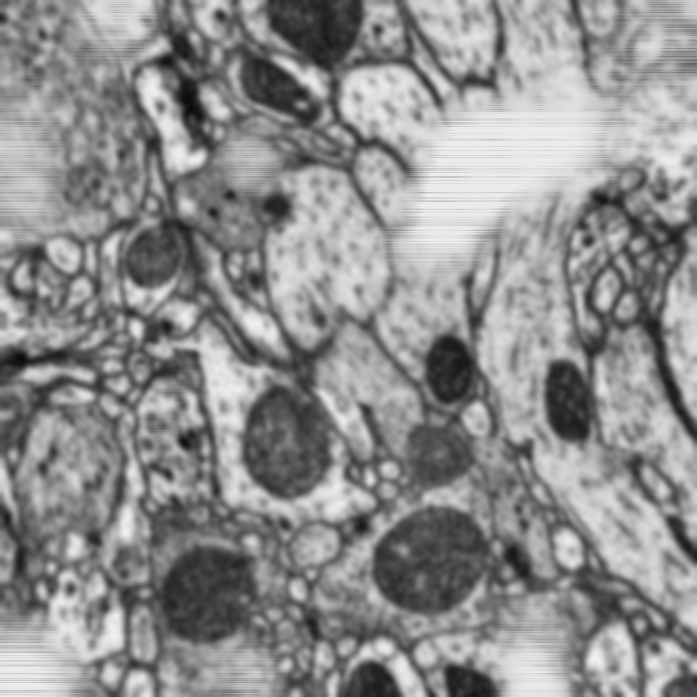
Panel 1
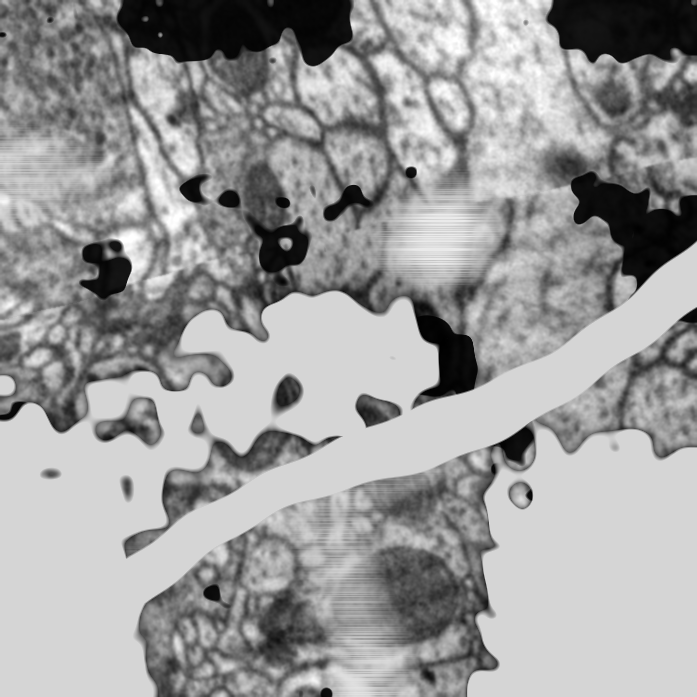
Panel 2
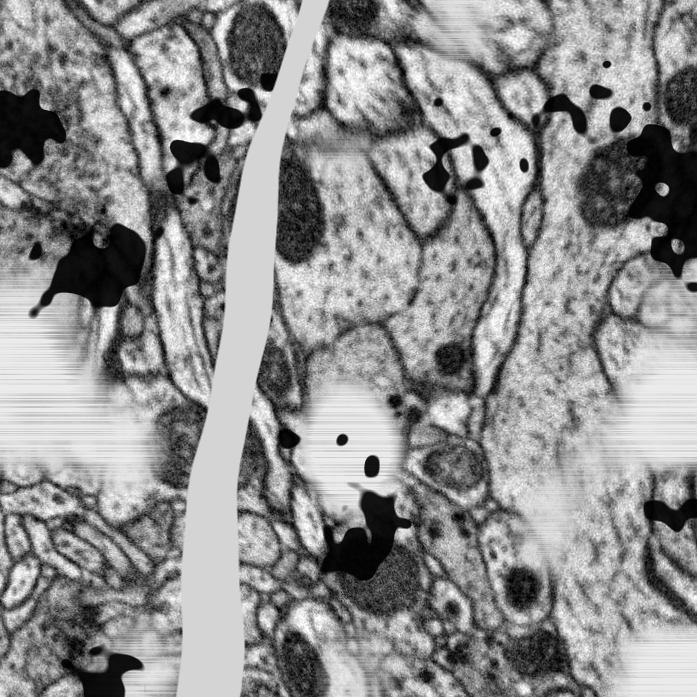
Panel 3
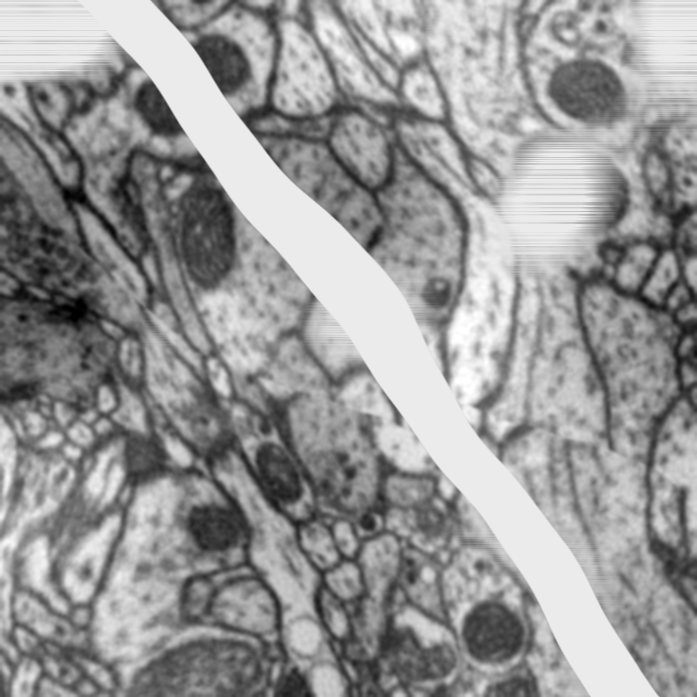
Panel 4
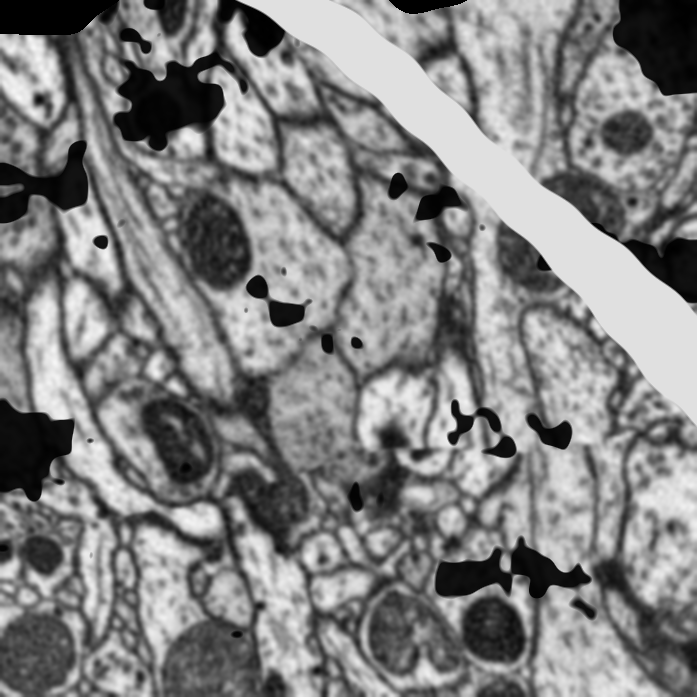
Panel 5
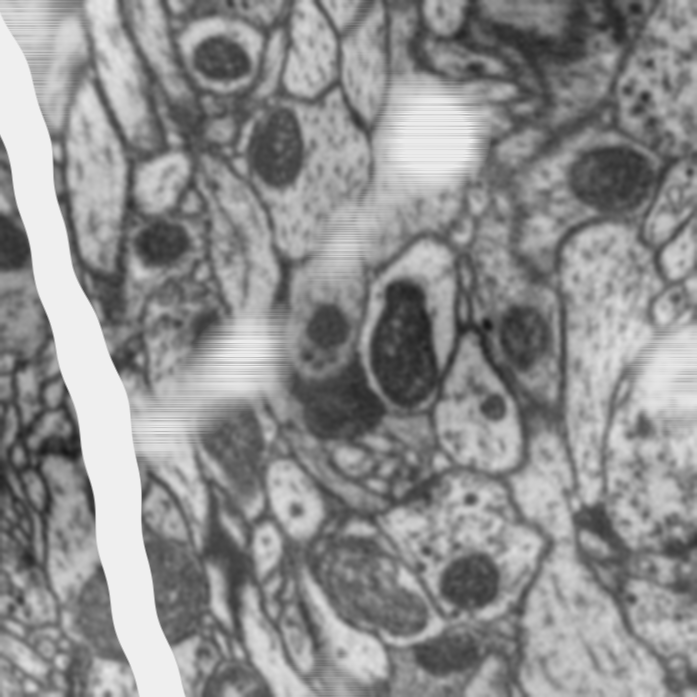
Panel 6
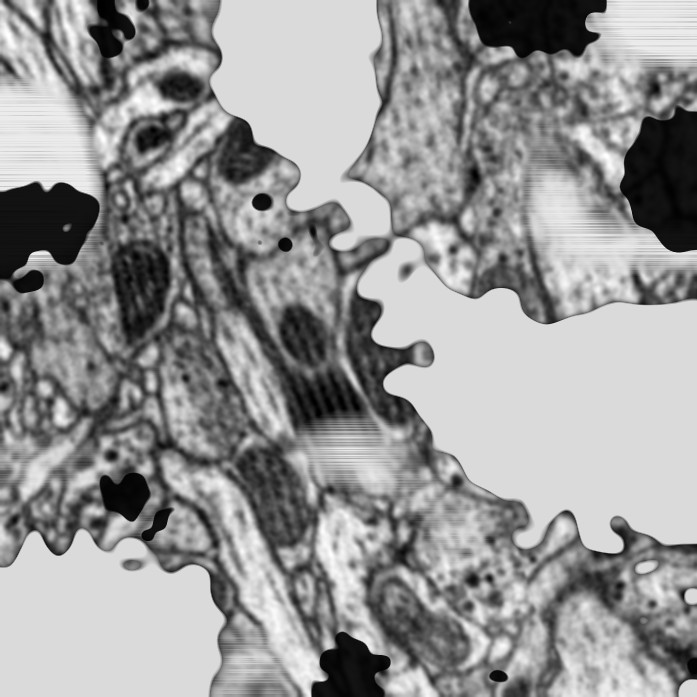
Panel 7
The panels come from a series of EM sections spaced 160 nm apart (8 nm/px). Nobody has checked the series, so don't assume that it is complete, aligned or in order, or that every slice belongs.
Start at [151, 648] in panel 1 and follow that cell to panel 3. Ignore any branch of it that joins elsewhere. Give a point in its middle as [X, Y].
[17, 536]

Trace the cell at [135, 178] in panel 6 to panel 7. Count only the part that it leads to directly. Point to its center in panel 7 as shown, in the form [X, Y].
[207, 124]

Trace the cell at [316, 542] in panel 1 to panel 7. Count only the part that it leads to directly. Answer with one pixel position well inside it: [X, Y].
[175, 528]

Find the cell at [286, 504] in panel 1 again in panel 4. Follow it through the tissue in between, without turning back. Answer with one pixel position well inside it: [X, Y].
[185, 531]

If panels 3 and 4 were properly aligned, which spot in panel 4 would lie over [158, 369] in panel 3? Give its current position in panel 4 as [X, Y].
[194, 444]

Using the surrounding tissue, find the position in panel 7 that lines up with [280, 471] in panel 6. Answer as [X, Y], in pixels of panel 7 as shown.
[324, 500]

